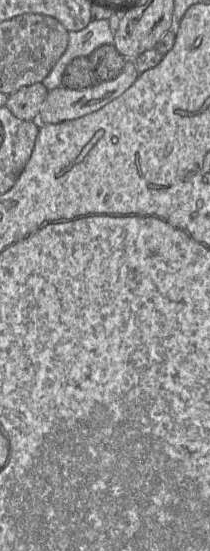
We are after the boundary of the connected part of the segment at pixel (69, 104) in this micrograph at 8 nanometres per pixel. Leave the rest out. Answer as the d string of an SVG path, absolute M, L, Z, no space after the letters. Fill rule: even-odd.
M126 59L121 74L113 80L105 81L97 85L91 85L83 89L69 89L60 86L51 90L48 92L41 107L37 121L39 124L58 124L92 114L121 96L134 84L138 76L139 73L136 69L134 59Z

